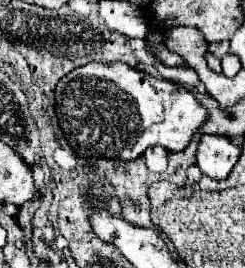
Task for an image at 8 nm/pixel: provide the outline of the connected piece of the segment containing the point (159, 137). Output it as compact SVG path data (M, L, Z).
M87 63L83 67L73 69L57 83L55 89L55 111L59 125L69 141L69 145L75 149L79 157L85 157L87 161L99 161L99 159L125 159L133 161L143 155L147 147L161 145L169 151L183 151L193 135L199 131L201 125L207 123L207 109L191 95L183 85L151 77L143 71L137 71L135 67L129 67L127 63Z

